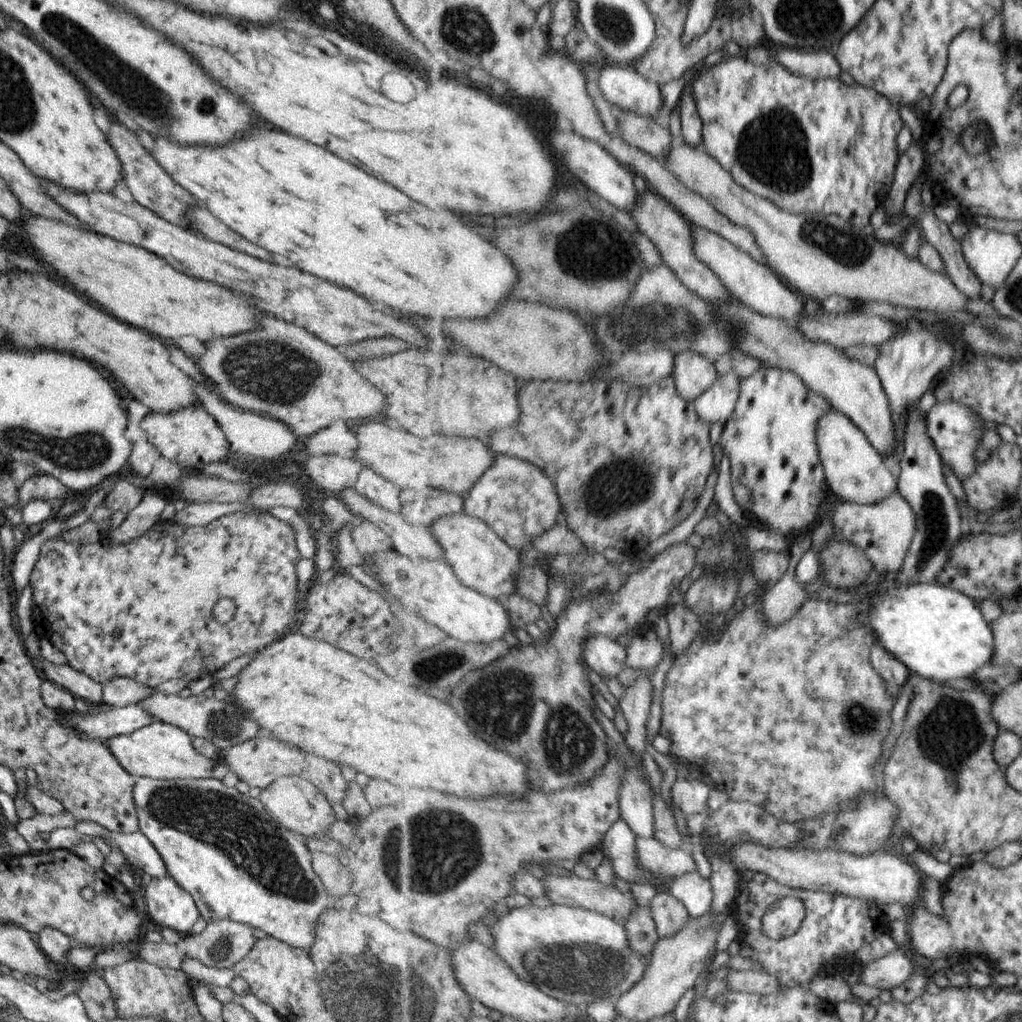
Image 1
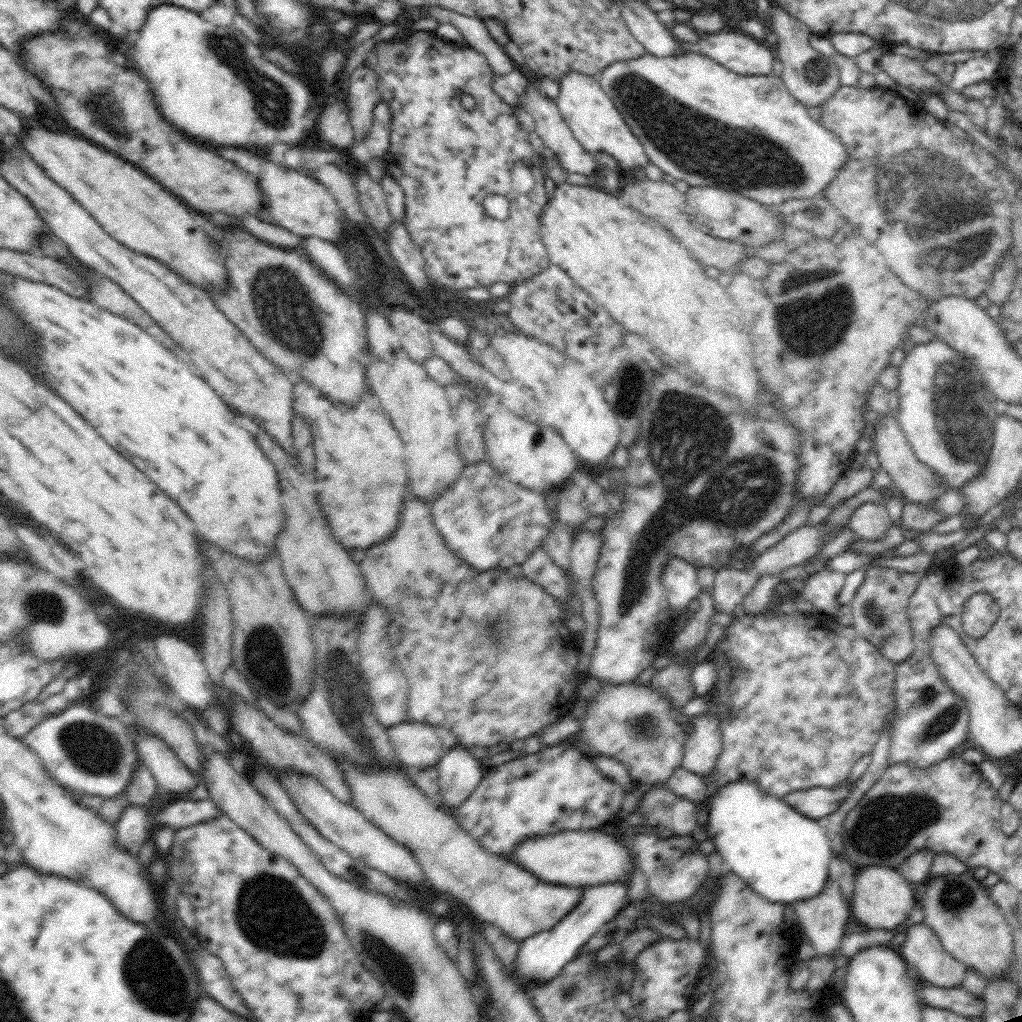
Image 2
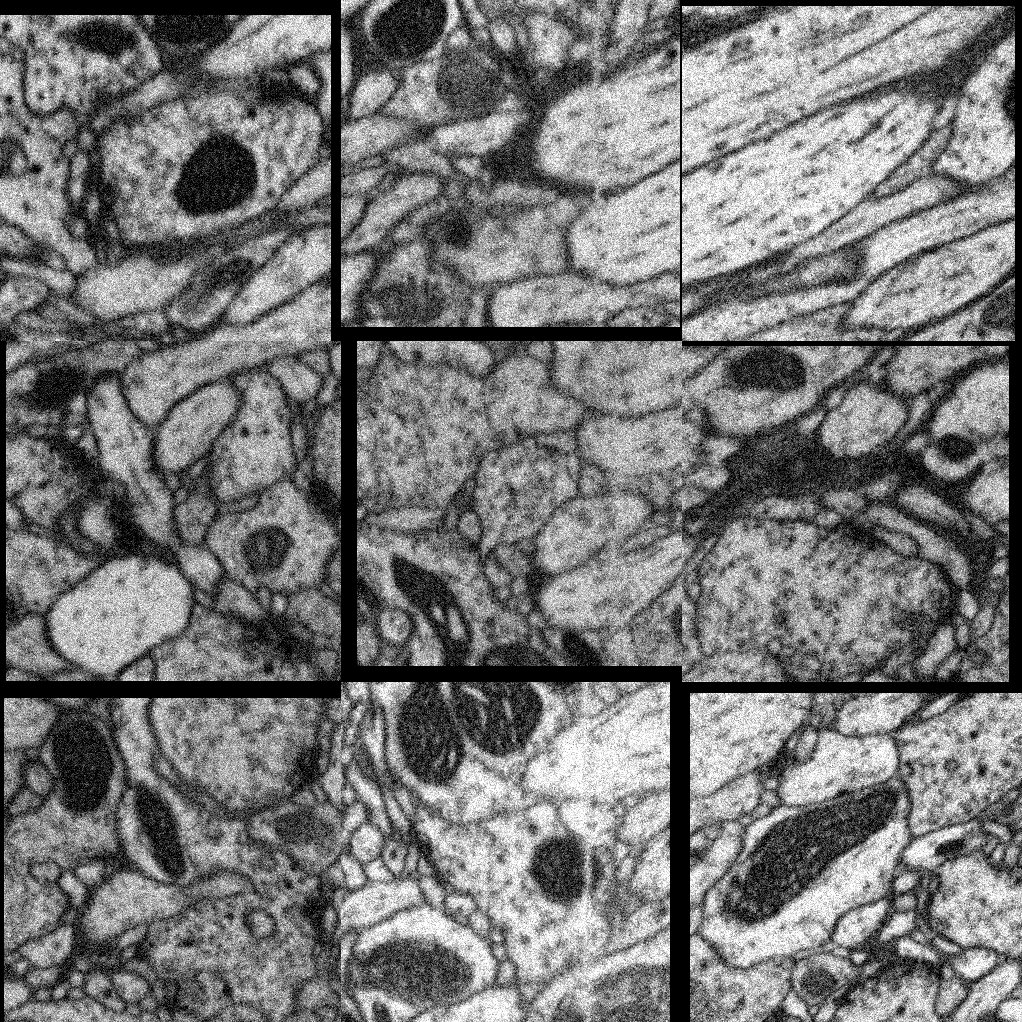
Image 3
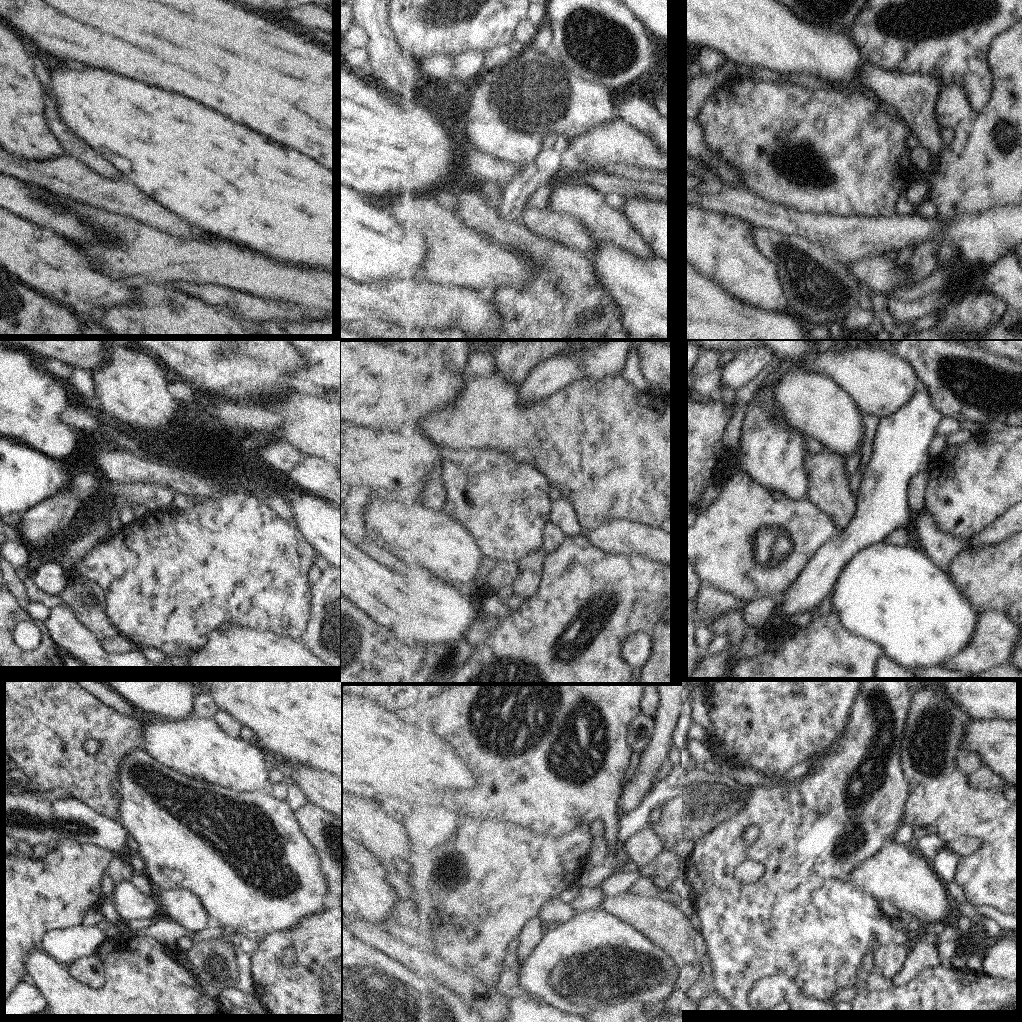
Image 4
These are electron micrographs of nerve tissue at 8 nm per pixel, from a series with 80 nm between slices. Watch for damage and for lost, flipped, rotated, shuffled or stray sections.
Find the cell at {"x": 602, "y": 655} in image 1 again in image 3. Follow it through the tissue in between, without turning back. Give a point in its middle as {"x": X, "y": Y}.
{"x": 391, "y": 628}

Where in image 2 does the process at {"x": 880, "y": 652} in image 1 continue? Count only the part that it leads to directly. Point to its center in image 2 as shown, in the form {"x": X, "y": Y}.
{"x": 815, "y": 804}

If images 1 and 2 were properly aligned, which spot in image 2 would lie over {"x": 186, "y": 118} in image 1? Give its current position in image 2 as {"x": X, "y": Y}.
{"x": 31, "y": 335}

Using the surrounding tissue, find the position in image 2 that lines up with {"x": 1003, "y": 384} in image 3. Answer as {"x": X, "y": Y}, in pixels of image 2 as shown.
{"x": 185, "y": 89}

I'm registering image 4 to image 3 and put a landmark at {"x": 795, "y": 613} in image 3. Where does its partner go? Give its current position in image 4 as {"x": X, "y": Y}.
{"x": 211, "y": 592}

